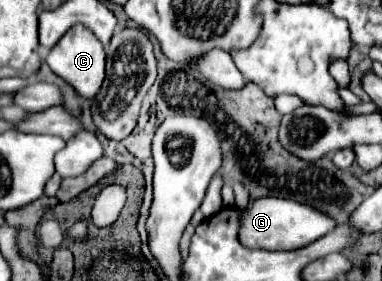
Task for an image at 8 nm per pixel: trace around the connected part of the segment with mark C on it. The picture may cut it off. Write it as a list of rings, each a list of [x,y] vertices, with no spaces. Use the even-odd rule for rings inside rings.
[[[83,26],[71,28],[65,34],[65,38],[61,38],[51,48],[45,62],[49,64],[49,68],[59,78],[67,80],[67,84],[71,84],[79,96],[85,96],[85,100],[93,100],[95,92],[99,92],[99,88],[101,88],[103,80],[105,80],[105,50],[103,50],[101,42],[93,36],[93,32],[89,32]]]

